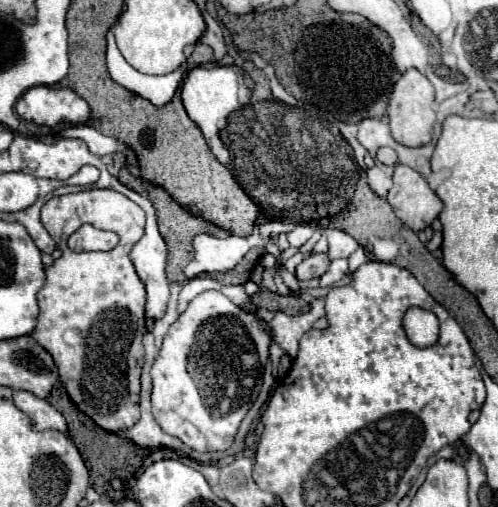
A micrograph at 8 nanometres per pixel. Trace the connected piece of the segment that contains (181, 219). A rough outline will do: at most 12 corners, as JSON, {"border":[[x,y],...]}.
{"border":[[153,183],[147,197],[157,209],[159,231],[169,247],[167,277],[187,281],[193,237],[225,229],[191,215]]}

